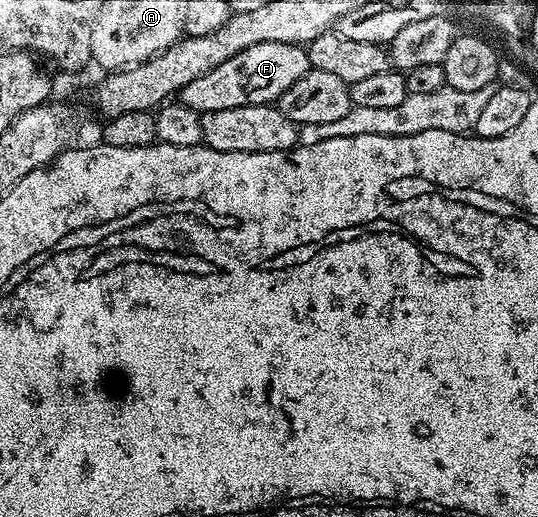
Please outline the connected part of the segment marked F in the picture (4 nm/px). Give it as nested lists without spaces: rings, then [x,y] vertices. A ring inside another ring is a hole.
[[[256,43],[254,47],[245,47],[245,51],[241,51],[241,55],[233,55],[233,59],[225,59],[225,63],[220,63],[217,67],[213,67],[213,71],[209,71],[209,75],[201,75],[201,79],[193,79],[193,83],[185,83],[185,87],[180,89],[177,94],[177,100],[185,103],[185,107],[193,107],[193,111],[197,111],[201,115],[209,111],[226,111],[229,107],[270,105],[278,102],[279,97],[285,95],[285,91],[289,91],[289,87],[293,87],[293,83],[297,83],[297,79],[301,79],[301,75],[305,75],[310,70],[311,64],[307,58],[307,51],[304,46],[294,45],[293,43]]]

